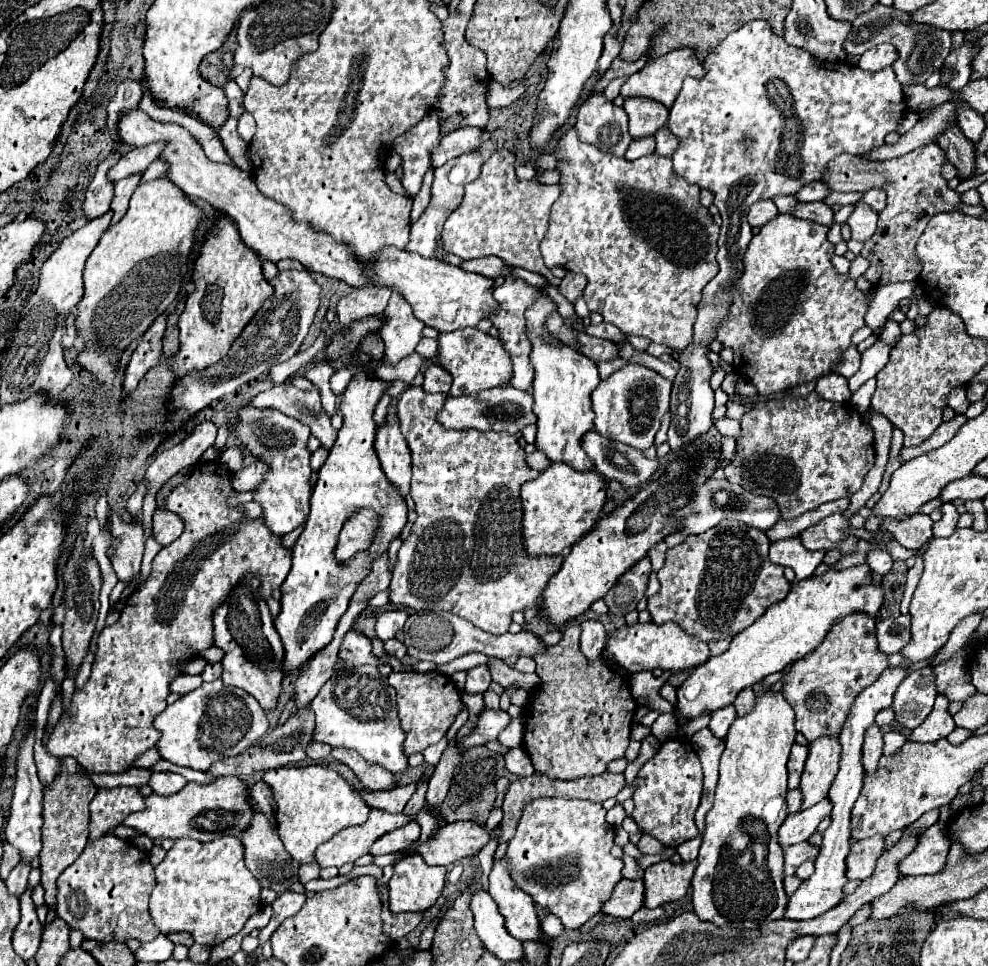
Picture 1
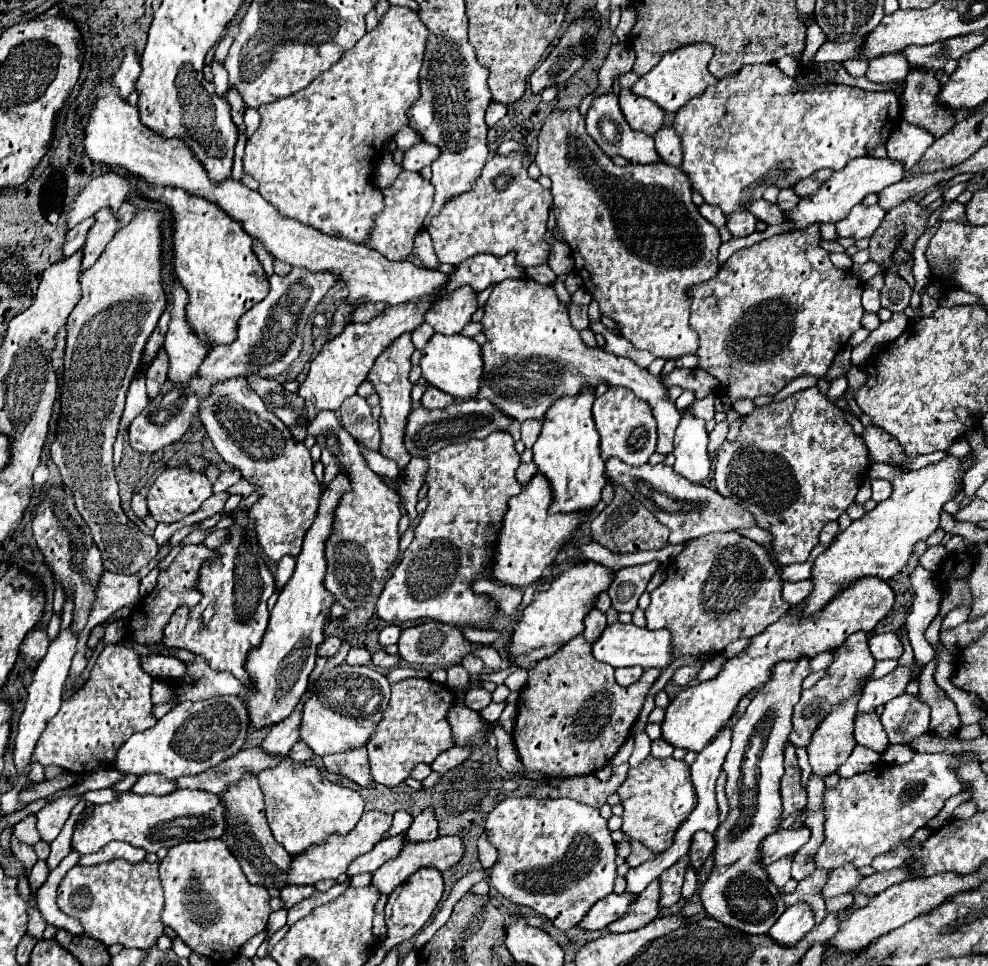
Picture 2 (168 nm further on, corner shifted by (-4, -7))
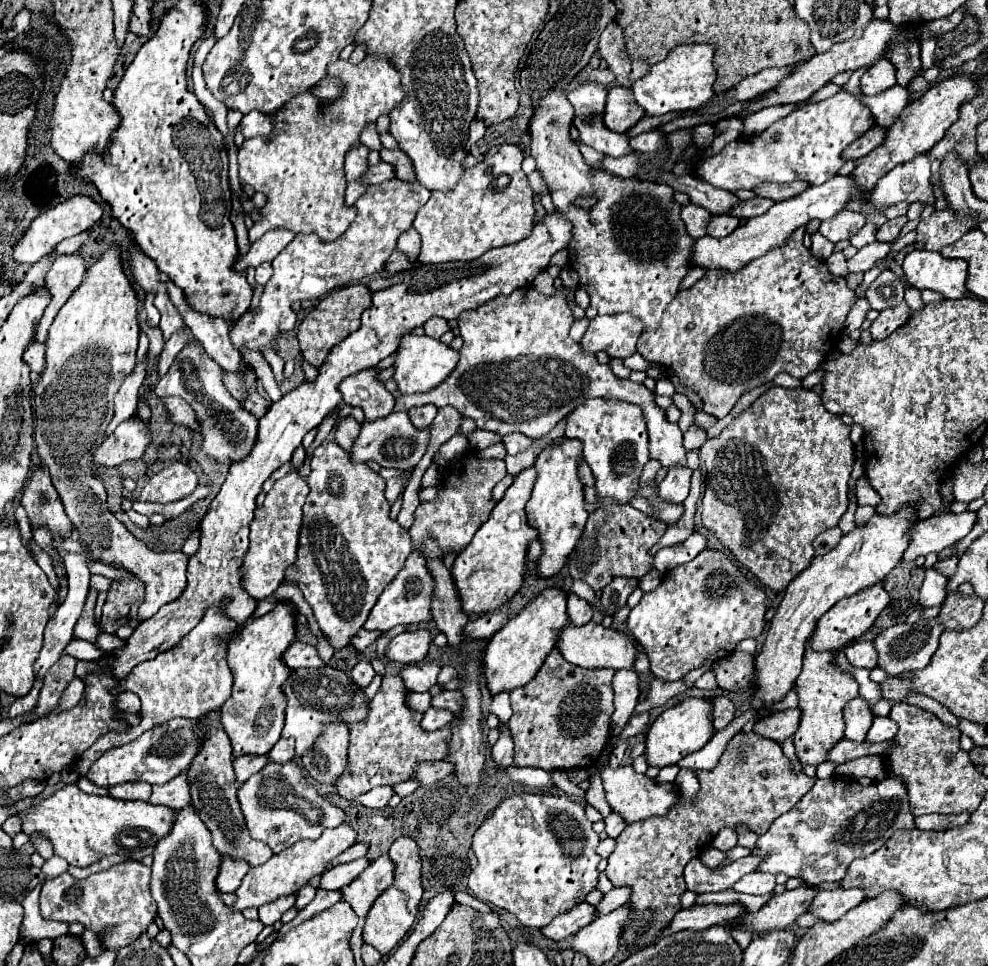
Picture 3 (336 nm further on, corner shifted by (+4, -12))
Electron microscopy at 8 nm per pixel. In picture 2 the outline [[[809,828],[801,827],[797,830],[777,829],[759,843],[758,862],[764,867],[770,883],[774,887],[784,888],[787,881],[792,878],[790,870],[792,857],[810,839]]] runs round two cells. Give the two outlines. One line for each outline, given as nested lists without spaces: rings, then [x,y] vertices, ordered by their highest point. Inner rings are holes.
[[[806,825],[797,830],[777,829],[759,843],[759,865],[767,867],[768,864],[781,858],[794,857],[795,853],[806,844],[810,837],[811,832]]]
[[[785,857],[768,864],[764,869],[766,875],[769,877],[770,883],[773,883],[774,887],[782,890],[787,881],[792,878],[790,873],[791,866],[792,857]]]

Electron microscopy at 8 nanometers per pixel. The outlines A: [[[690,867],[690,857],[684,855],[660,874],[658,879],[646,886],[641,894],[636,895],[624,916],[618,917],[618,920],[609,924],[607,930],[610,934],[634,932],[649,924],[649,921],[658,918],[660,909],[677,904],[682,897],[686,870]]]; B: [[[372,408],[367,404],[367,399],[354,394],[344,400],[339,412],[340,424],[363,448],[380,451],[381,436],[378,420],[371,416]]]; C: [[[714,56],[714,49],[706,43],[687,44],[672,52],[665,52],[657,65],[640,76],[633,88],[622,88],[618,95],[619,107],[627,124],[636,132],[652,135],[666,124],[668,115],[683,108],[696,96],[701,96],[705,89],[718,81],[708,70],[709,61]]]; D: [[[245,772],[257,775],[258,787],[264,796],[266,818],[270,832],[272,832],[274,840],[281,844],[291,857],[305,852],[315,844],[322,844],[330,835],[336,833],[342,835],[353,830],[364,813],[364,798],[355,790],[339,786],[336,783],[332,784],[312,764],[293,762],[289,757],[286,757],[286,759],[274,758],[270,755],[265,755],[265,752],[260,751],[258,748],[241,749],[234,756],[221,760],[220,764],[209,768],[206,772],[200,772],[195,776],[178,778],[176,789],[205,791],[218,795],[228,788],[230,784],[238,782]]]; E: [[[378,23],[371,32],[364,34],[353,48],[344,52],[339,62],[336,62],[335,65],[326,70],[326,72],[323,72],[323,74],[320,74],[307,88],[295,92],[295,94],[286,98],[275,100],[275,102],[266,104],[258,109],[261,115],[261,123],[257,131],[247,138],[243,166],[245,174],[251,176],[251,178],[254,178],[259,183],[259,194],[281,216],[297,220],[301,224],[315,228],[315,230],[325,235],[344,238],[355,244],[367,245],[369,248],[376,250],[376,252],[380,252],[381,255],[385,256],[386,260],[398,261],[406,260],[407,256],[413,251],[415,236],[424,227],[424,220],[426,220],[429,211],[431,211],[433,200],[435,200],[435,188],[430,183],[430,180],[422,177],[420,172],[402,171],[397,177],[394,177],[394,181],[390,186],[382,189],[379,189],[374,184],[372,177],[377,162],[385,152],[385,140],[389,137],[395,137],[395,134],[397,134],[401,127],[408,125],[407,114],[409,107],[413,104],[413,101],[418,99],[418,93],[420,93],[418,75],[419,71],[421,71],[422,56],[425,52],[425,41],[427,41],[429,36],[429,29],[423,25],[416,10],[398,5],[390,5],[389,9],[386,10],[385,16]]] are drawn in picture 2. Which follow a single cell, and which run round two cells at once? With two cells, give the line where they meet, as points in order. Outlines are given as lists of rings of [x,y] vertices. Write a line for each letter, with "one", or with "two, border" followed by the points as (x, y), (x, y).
A: two, border (658, 879), (659, 897), (657, 906), (659, 909)
B: one
C: two, border (630, 90), (642, 97), (648, 97), (668, 114)
D: two, border (281, 759), (278, 763), (256, 774)
E: two, border (381, 189), (383, 206), (372, 218), (372, 225), (366, 244)

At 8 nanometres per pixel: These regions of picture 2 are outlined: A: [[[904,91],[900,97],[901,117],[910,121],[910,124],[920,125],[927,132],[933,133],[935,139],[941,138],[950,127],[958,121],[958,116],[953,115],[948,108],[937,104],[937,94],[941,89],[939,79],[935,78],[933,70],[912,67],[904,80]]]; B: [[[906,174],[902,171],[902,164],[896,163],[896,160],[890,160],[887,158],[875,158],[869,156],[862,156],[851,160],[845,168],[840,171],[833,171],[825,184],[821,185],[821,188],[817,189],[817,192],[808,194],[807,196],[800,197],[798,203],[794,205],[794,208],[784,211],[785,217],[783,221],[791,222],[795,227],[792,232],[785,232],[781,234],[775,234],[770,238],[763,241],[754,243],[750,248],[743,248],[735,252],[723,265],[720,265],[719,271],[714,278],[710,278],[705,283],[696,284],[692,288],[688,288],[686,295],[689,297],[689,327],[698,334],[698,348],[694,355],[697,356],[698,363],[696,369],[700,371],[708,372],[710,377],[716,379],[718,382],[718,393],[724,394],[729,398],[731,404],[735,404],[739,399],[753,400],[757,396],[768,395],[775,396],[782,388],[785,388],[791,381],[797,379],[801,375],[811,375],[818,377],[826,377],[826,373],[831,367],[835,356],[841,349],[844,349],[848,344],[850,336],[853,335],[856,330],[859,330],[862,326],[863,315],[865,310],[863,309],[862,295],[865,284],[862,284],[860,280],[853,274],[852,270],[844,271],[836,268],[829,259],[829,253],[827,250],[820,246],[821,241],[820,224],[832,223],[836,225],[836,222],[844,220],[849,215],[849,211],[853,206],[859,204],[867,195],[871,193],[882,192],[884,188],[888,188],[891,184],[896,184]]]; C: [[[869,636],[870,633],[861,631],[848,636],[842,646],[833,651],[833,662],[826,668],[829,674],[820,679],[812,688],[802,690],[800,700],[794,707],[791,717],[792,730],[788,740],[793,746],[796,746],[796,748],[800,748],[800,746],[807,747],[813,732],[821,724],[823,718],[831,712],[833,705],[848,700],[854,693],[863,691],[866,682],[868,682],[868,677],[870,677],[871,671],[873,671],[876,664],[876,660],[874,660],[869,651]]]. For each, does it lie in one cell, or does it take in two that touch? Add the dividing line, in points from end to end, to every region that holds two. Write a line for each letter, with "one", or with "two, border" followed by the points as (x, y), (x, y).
A: one
B: two, border (819, 224), (815, 222), (810, 223), (803, 230), (795, 231)
C: one

